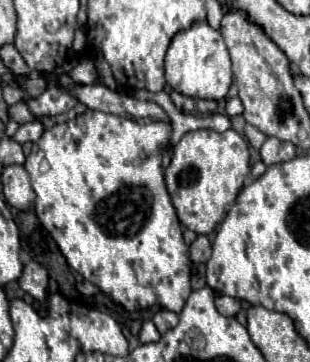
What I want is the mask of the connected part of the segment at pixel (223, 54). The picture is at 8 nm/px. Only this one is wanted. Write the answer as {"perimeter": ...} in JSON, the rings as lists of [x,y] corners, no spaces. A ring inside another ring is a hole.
{"perimeter":[[[194,23],[190,29],[176,33],[166,53],[164,69],[166,69],[166,83],[174,91],[194,99],[214,99],[214,101],[224,99],[234,81],[226,43],[222,35],[208,23]]]}

